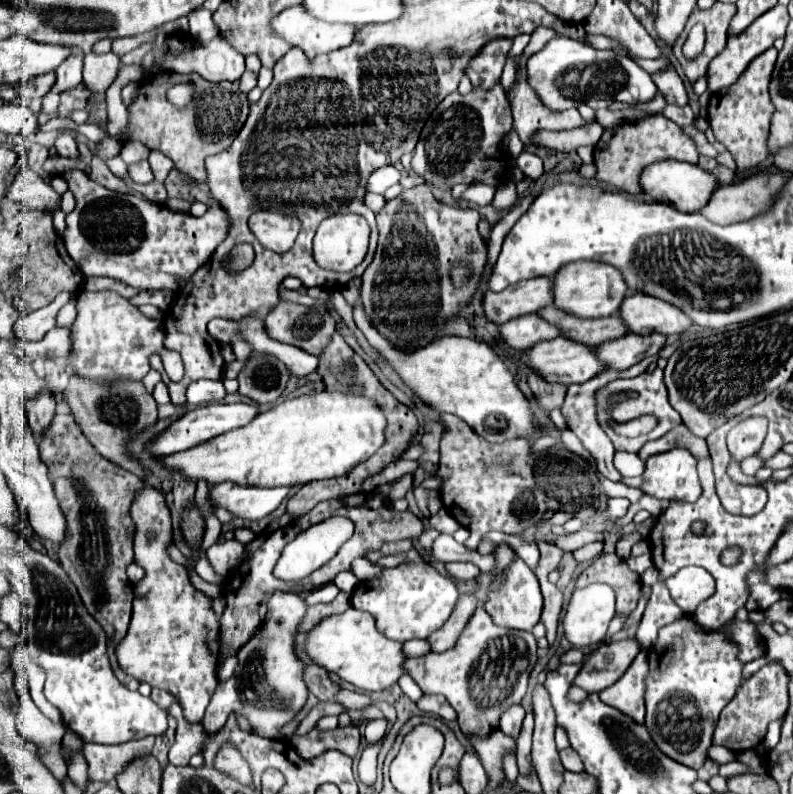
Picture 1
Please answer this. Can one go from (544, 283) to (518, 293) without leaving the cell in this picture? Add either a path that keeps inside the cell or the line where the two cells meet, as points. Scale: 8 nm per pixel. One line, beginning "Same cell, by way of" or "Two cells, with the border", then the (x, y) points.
Same cell, by way of (533, 294)

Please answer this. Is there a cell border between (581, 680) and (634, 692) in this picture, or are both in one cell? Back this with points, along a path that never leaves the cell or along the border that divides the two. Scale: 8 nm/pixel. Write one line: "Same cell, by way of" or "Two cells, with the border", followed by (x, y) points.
Two cells, with the border (598, 695), (602, 690), (613, 686), (620, 680), (626, 673), (626, 670), (633, 664), (634, 658), (641, 651)

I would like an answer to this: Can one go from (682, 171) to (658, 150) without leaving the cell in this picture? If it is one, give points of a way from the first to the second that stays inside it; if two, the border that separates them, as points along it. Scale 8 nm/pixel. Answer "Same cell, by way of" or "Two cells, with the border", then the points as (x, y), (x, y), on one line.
Two cells, with the border (642, 196), (640, 174), (650, 164), (667, 159), (689, 162), (695, 165), (701, 164)

